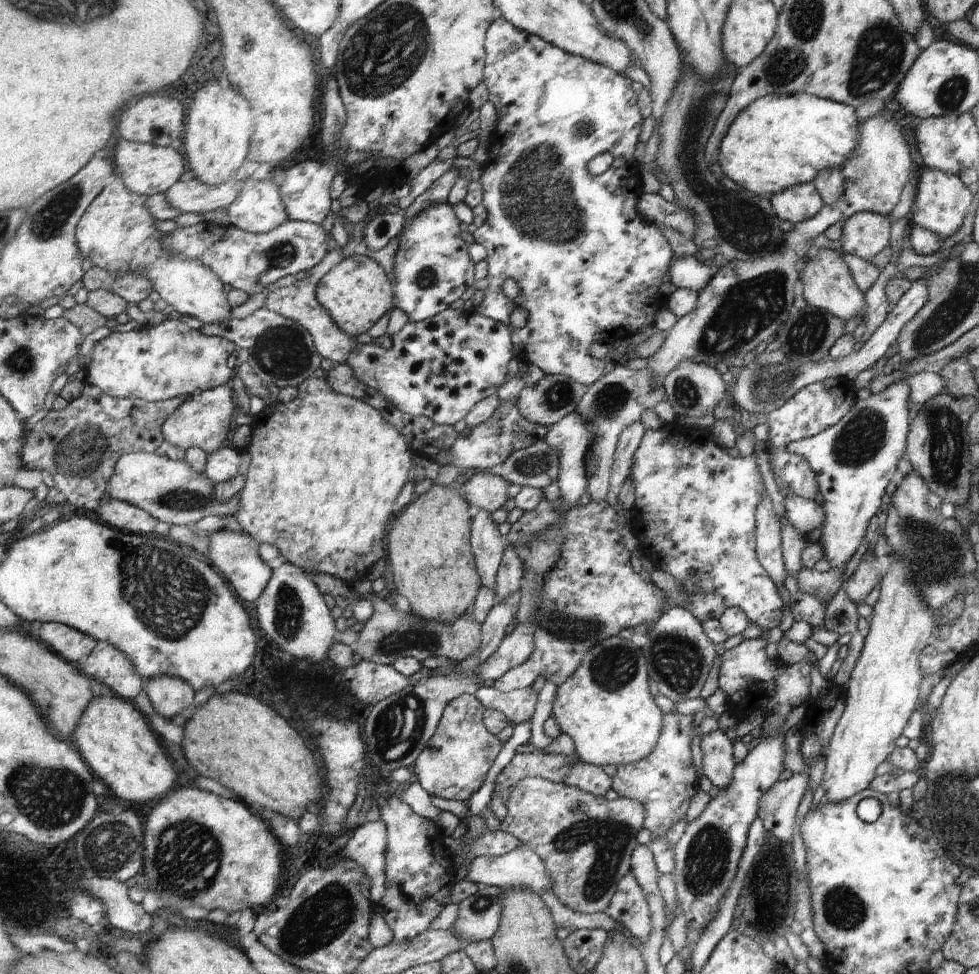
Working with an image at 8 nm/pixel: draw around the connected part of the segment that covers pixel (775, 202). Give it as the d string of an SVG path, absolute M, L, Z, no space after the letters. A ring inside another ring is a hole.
M814 182L786 188L768 198L777 218L782 218L793 225L816 216L824 206Z

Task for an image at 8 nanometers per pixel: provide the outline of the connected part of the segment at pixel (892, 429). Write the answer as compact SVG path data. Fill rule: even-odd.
M902 376L902 378L898 378L892 386L888 386L884 392L880 392L880 394L871 394L868 396L867 399L864 400L857 400L856 404L852 406L850 410L840 419L840 422L836 422L836 424L830 426L830 428L826 428L823 432L820 432L810 438L802 439L799 441L791 441L787 443L787 448L792 451L796 452L808 461L810 468L814 471L816 482L818 482L820 496L822 496L823 502L820 503L822 506L822 510L824 510L824 524L821 527L821 546L825 550L825 557L828 560L828 564L830 564L830 570L834 570L834 568L844 568L846 570L847 564L852 559L852 556L856 554L858 547L860 546L861 540L868 534L868 522L870 522L872 516L879 515L884 508L885 501L886 501L886 488L888 488L888 483L891 482L894 478L898 476L898 462L900 458L904 456L907 445L907 434L909 431L909 407L908 403L910 401L910 384L906 382L906 376Z

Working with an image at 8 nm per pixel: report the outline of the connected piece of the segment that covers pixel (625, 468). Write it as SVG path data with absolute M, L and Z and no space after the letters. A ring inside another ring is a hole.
M642 421L632 424L624 430L620 444L616 453L615 465L611 485L618 491L624 482L632 475L632 466L634 466L634 456L637 450L642 446L647 429Z

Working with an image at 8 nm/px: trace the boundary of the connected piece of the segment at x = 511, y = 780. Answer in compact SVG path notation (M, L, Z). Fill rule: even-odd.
M577 751L570 756L558 753L518 753L512 764L500 774L496 782L495 794L498 794L498 798L503 802L503 805L498 808L504 812L507 810L514 786L520 784L524 778L535 776L564 783L564 780L570 776L574 764L580 761L583 759Z

